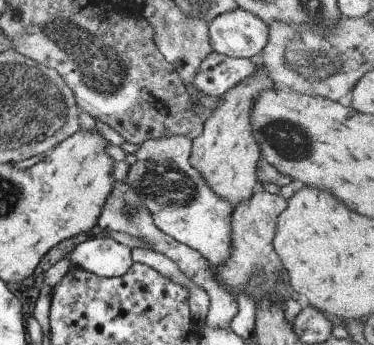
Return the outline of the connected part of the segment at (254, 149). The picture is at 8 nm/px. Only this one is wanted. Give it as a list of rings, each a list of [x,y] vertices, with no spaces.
[[[258,57],[253,58],[254,71],[250,77],[238,81],[218,98],[218,105],[210,115],[203,120],[202,133],[191,140],[188,163],[200,173],[206,185],[214,194],[228,201],[232,210],[238,203],[250,199],[257,188],[256,162],[260,157],[258,143],[252,137],[250,129],[250,107],[252,101],[262,93],[276,89],[268,71],[262,67]]]

